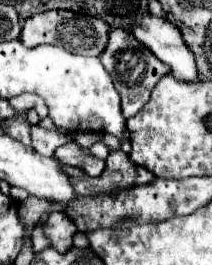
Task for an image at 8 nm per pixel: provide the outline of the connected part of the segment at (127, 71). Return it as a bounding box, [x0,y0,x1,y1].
[101,30,171,118]

